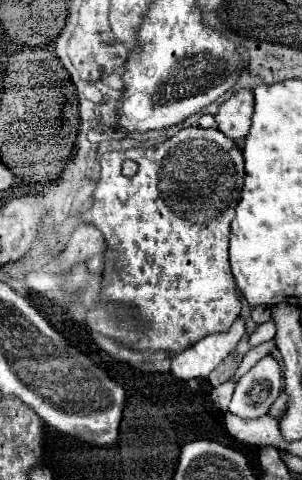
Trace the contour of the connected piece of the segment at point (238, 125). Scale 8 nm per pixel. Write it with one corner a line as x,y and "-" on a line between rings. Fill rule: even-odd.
239,90
225,104
221,104
219,114
215,116
217,128
231,140
239,142
247,136
253,116
253,92

